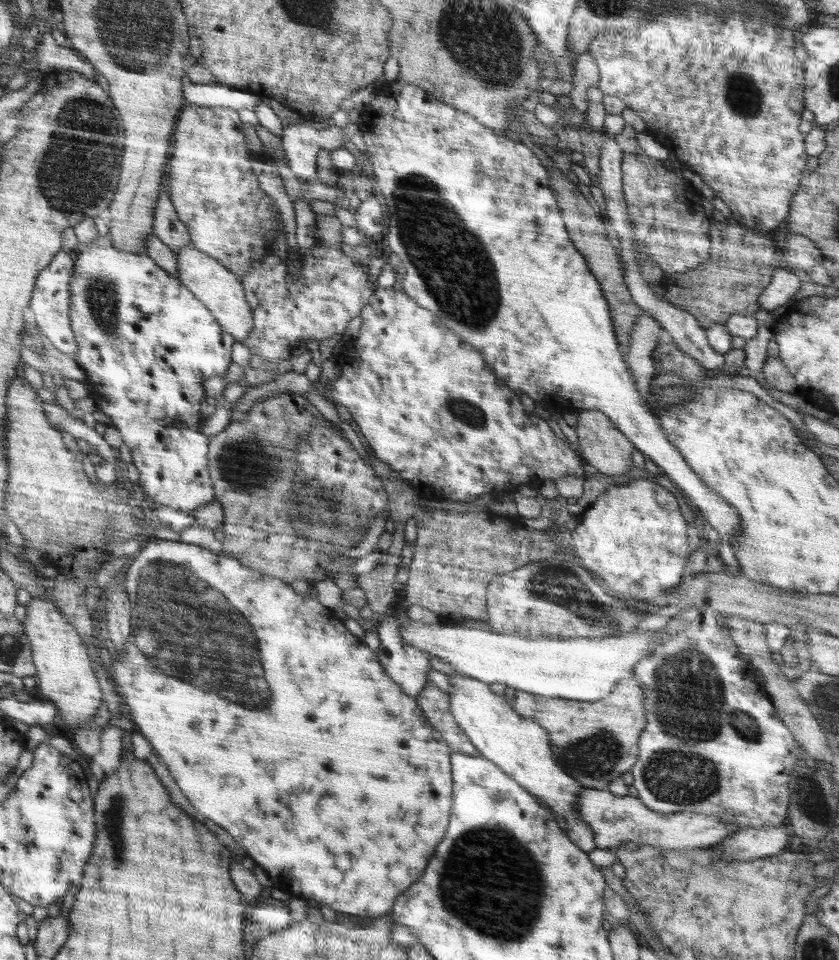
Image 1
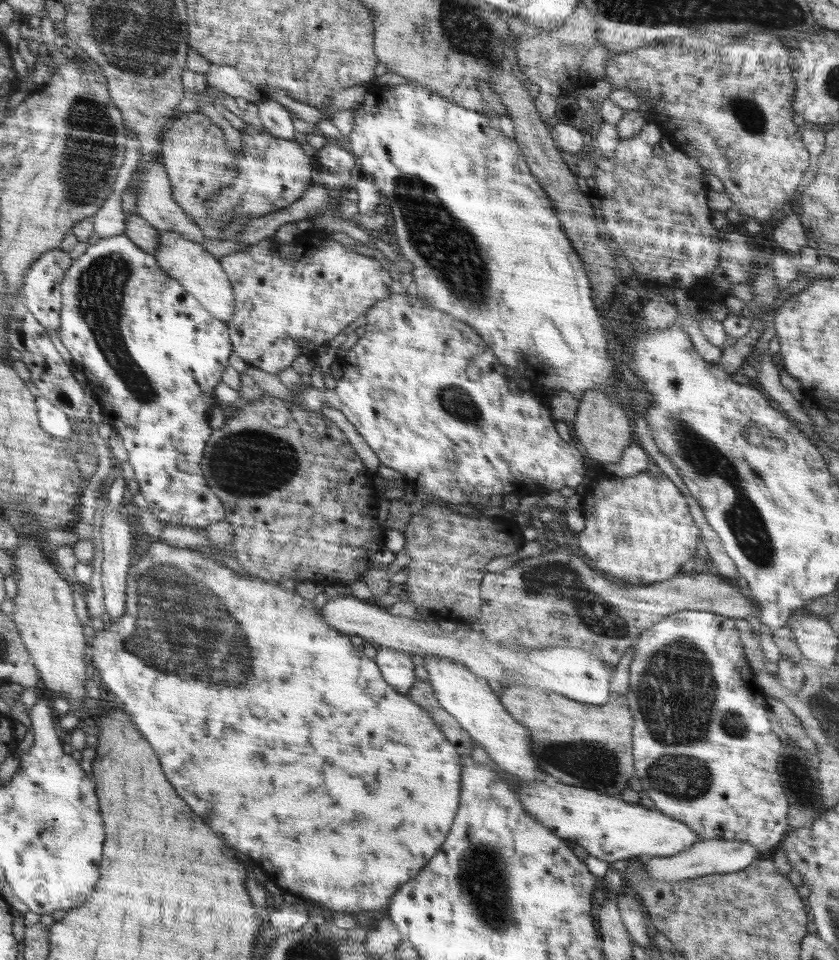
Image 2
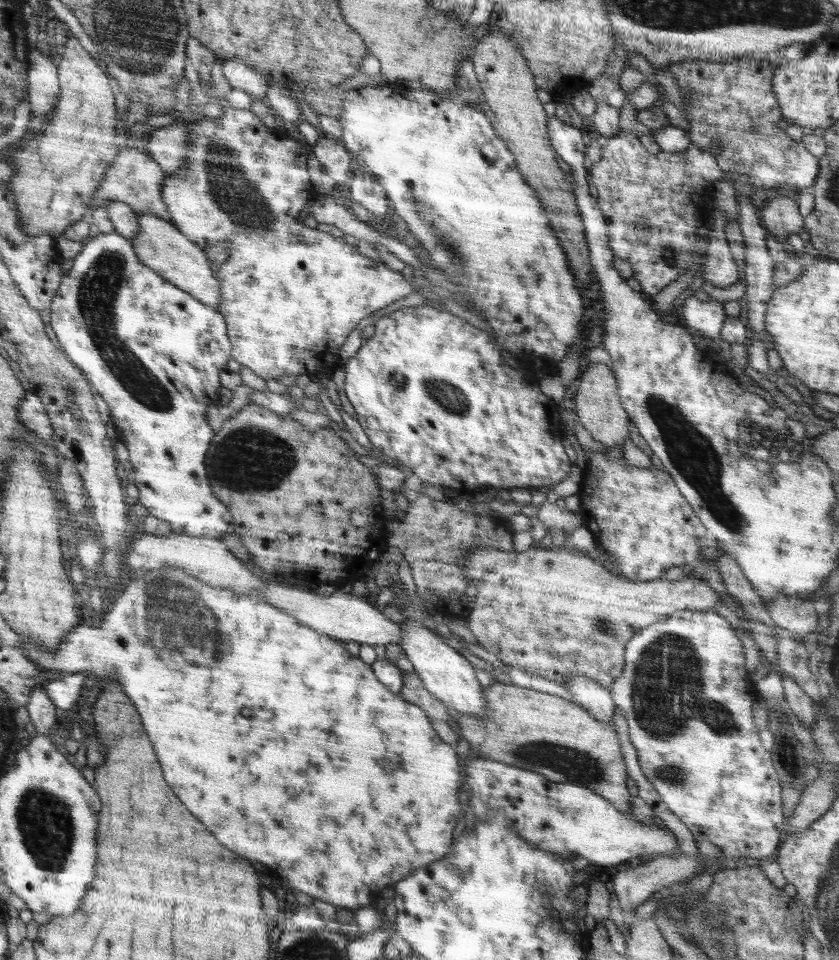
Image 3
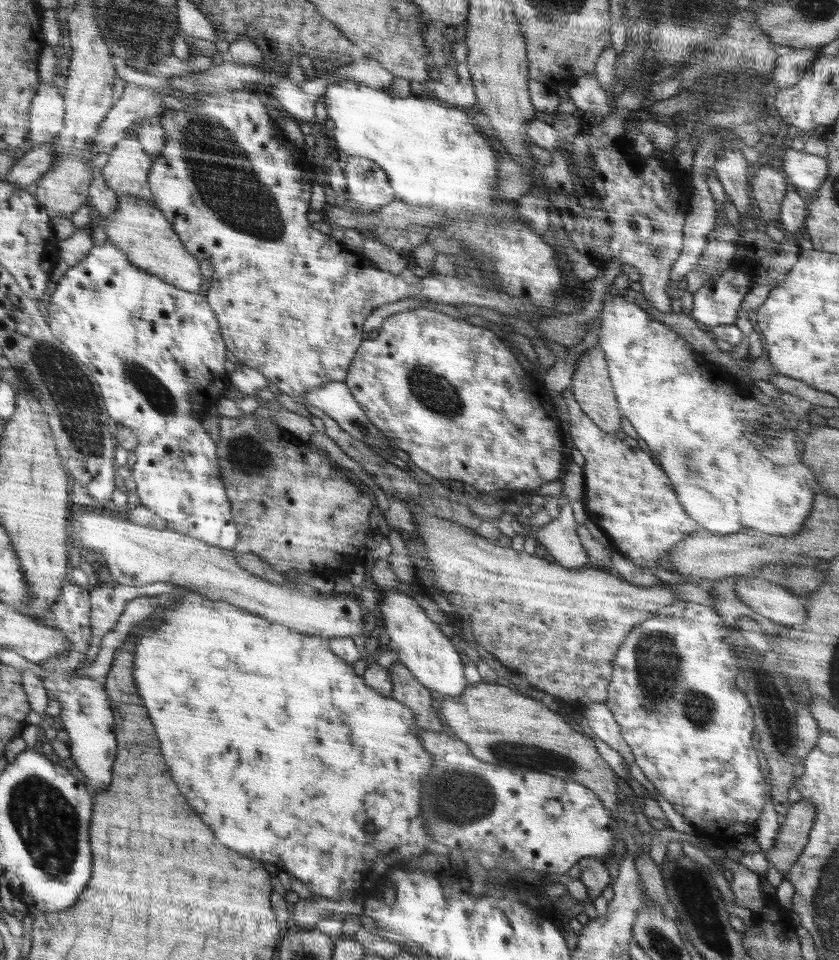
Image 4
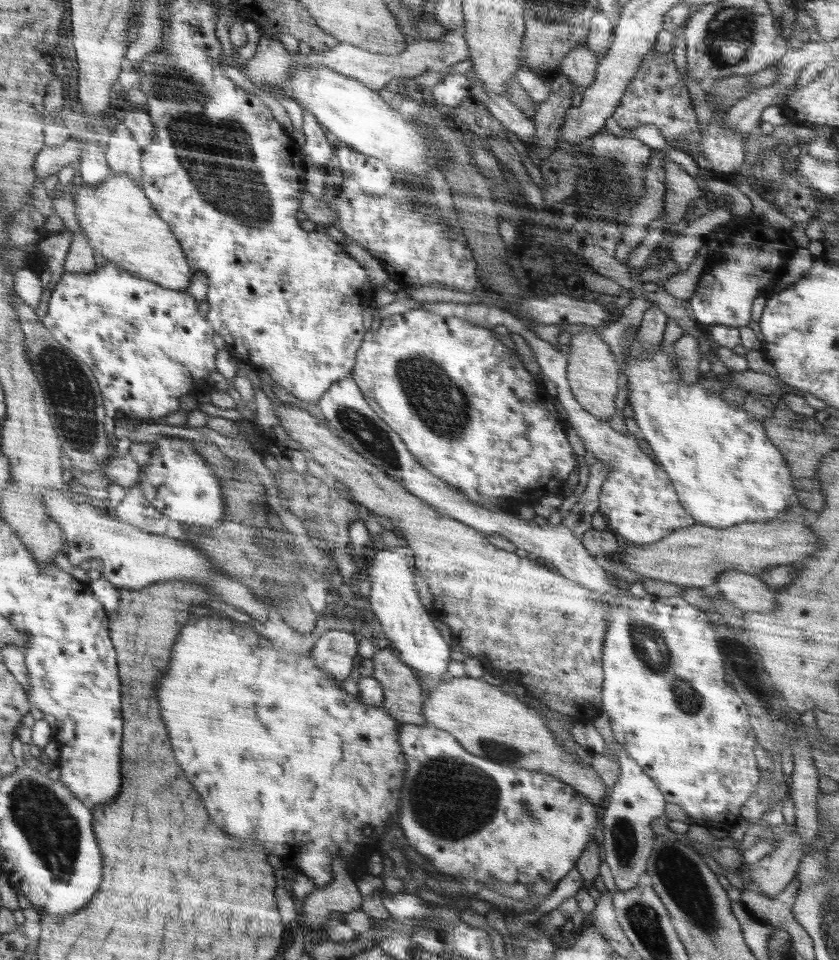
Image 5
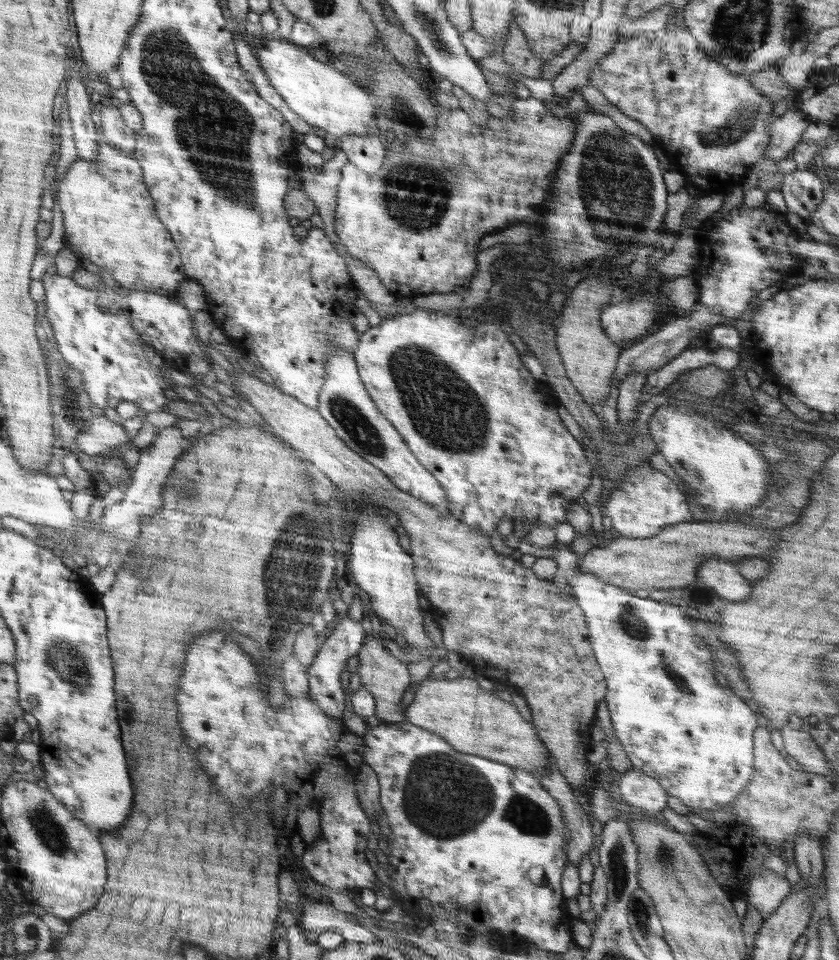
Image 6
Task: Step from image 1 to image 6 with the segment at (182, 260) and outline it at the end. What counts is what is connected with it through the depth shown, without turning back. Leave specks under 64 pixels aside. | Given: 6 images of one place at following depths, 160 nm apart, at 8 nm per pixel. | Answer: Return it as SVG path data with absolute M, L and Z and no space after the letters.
M100 136L96 160L76 160L58 180L56 189L56 202L64 219L66 247L72 246L73 252L82 254L92 264L106 270L120 286L130 291L134 289L165 296L168 292L173 295L176 286L180 287L180 282L187 276L184 276L178 249L174 248L171 234L156 215L154 199L143 182L142 167L136 158L118 152L118 149L112 148L108 141Z

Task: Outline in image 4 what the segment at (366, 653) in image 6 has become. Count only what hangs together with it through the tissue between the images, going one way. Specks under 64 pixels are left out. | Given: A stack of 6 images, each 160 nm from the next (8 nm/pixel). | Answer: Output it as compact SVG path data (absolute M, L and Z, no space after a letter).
M398 661L387 668L387 671L394 687L389 698L410 707L414 713L415 723L420 729L432 732L446 730L430 690L419 684L412 672Z

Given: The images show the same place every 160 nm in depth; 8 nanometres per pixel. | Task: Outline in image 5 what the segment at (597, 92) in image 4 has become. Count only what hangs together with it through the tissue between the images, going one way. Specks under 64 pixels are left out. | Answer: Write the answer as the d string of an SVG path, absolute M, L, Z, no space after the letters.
M584 41L576 45L562 59L560 69L570 81L577 84L577 90L581 94L596 79L595 72L598 65L597 56L589 49L587 41Z

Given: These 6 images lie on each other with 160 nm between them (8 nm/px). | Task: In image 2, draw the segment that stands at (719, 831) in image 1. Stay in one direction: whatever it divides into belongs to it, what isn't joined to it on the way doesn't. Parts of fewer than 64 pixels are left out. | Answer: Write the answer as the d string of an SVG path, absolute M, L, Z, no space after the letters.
M500 767L494 768L500 780L507 782L521 802L526 814L539 820L546 828L571 845L581 846L589 856L606 862L627 860L631 856L667 857L678 854L701 840L687 824L657 809L623 801L620 796L600 794L558 782L525 781Z

